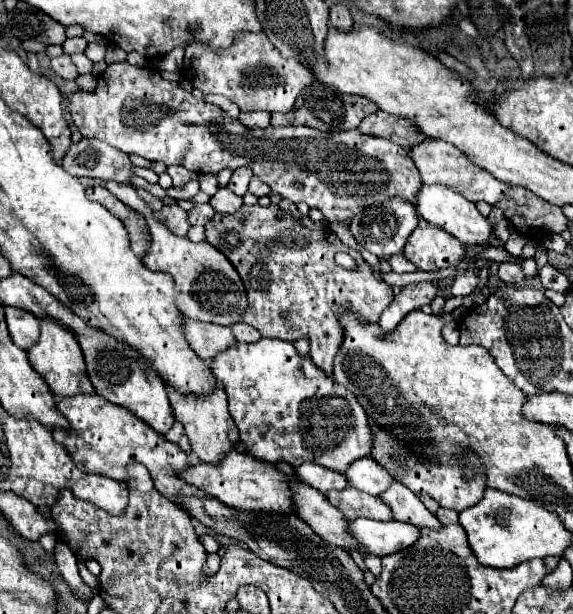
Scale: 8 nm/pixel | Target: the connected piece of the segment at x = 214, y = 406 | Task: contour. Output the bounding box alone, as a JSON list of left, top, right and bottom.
[165,382,239,464]

